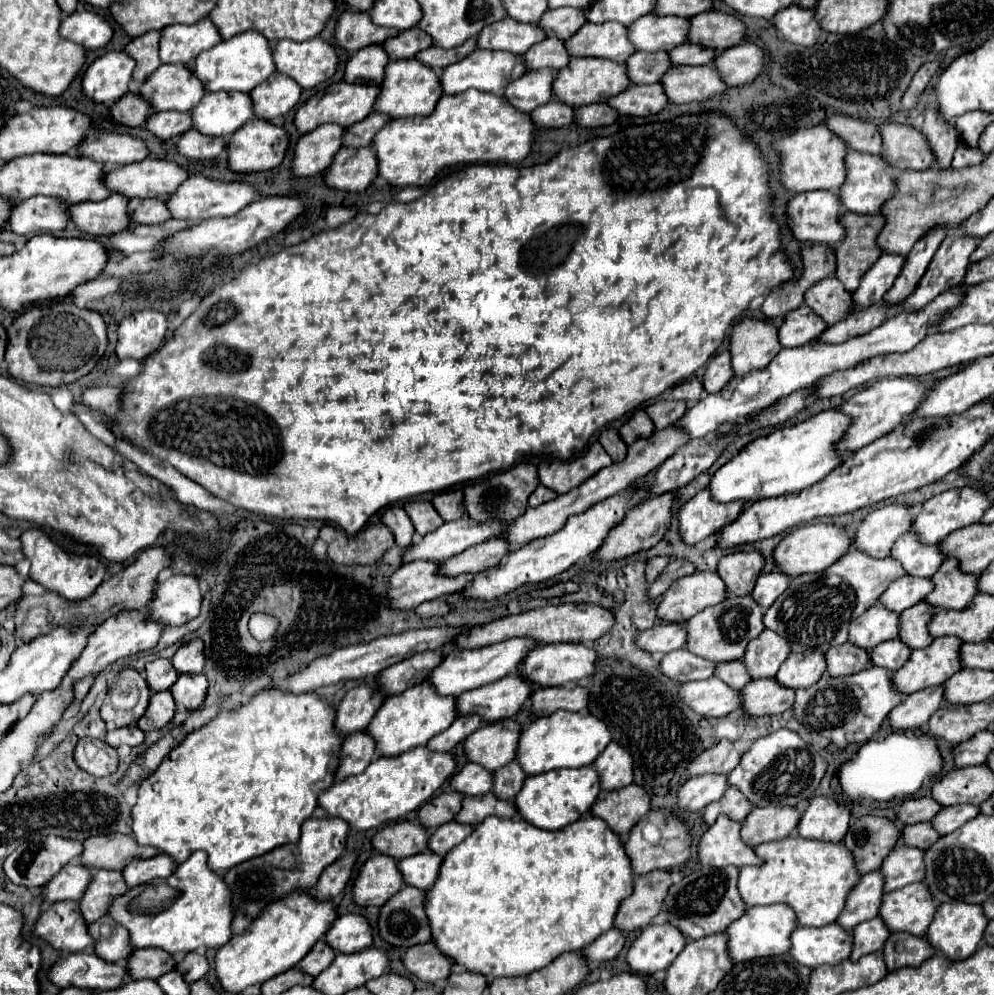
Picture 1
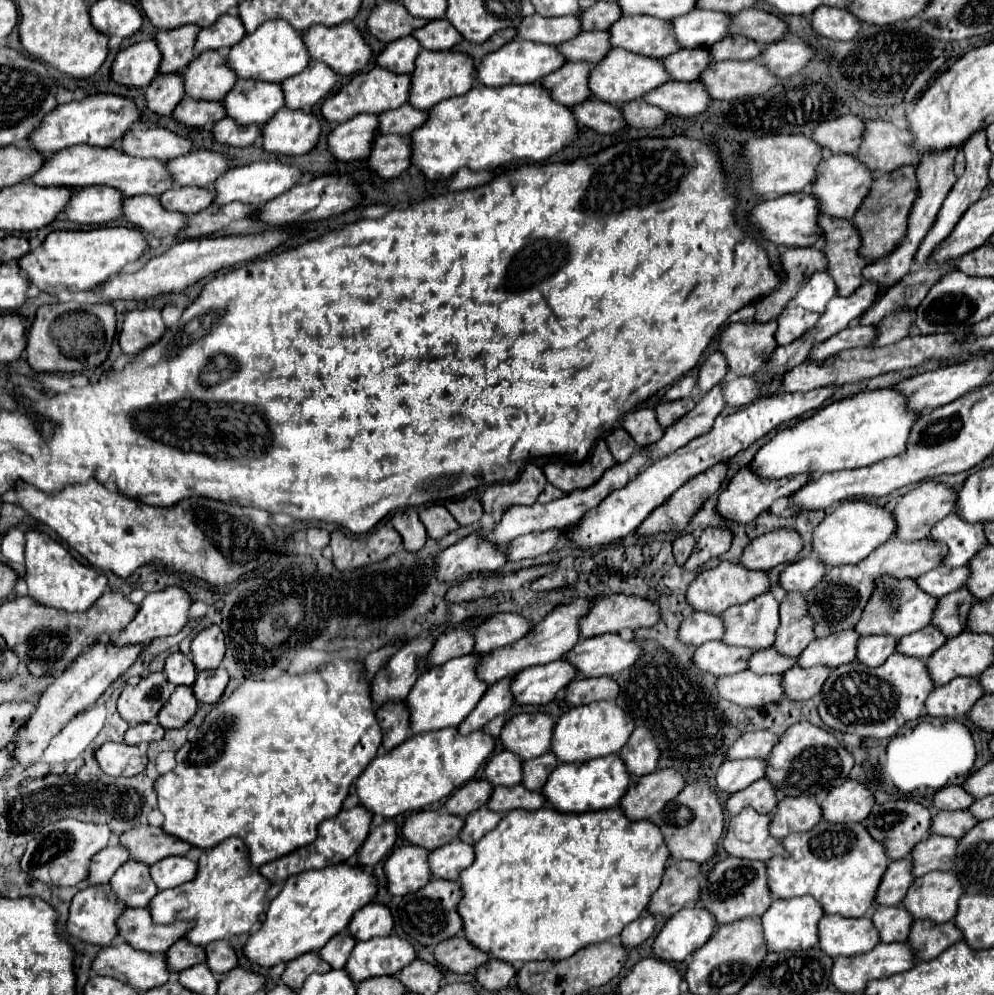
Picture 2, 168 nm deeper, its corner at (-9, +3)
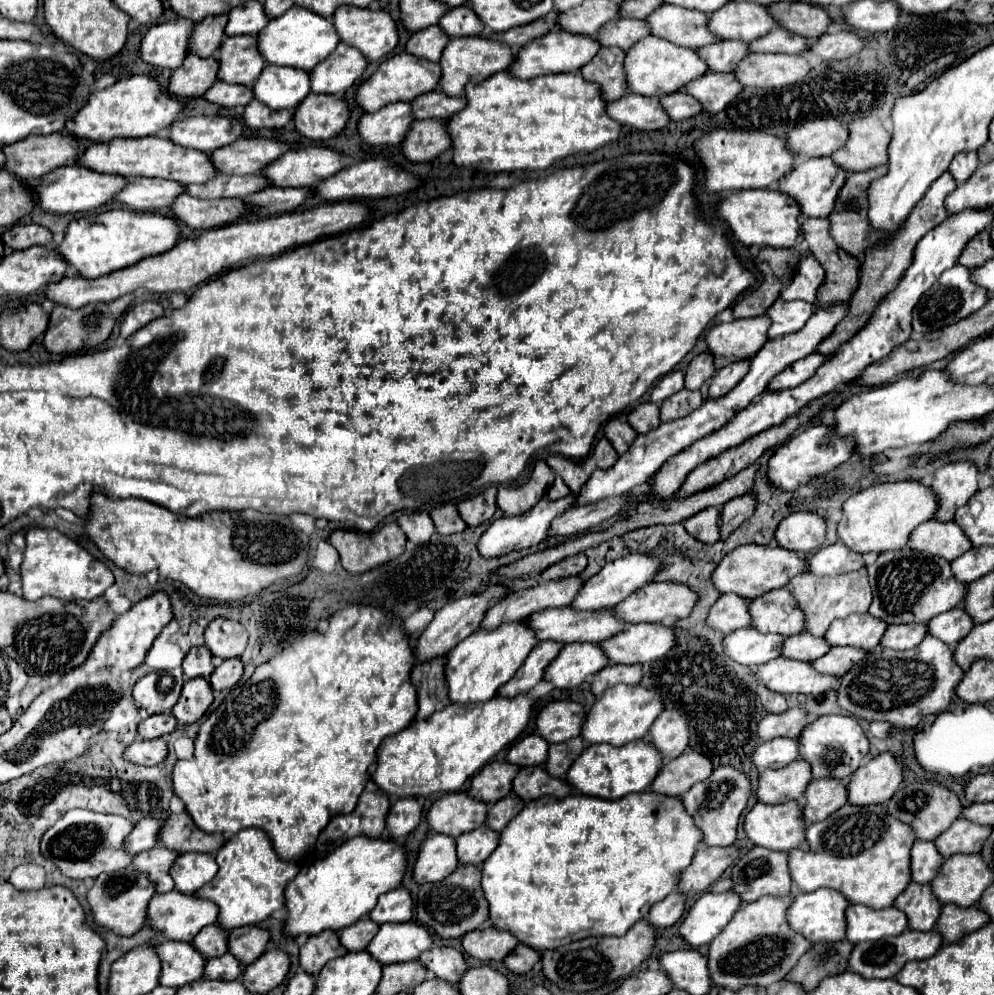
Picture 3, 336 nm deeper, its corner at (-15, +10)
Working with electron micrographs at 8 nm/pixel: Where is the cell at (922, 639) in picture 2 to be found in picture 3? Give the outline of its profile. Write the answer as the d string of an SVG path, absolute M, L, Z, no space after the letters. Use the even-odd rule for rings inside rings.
M952 608L948 612L942 612L942 616L934 616L928 622L928 634L942 640L944 644L956 644L970 632L972 626L974 624L964 610Z

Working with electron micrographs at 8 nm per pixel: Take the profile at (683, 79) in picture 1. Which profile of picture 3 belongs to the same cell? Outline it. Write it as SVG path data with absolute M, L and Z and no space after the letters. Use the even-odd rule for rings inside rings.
M748 54L736 66L736 80L744 88L782 88L802 80L810 72L806 58L798 54Z

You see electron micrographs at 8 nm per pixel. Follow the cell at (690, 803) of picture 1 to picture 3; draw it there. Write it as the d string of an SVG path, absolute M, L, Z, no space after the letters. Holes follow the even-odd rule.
M774 738L774 740L762 742L760 746L754 748L750 760L758 770L784 768L786 764L798 760L798 740Z

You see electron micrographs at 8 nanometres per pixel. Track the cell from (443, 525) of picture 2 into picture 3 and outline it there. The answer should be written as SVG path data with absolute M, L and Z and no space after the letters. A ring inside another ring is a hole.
M454 504L438 506L438 508L430 510L430 516L434 520L436 532L440 532L440 534L454 534L454 532L462 532L466 528L466 524L460 518L460 514L458 514Z

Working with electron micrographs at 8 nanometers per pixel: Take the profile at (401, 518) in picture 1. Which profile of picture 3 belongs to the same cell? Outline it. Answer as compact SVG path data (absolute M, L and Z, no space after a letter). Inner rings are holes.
M426 510L402 514L402 516L398 518L398 524L400 524L400 528L406 532L408 540L414 542L414 544L424 544L424 542L428 542L430 536L432 536L432 532L434 532L432 518L428 516Z

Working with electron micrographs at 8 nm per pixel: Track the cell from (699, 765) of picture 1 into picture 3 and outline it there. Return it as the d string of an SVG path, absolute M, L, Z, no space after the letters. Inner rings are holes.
M800 708L786 710L782 714L768 714L760 720L758 724L758 736L762 742L768 742L772 738L788 736L788 738L798 738L800 730L808 724L806 712Z

